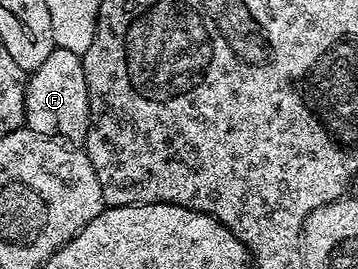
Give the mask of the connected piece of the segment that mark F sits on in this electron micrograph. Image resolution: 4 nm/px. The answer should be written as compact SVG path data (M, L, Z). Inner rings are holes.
M55 47L53 54L45 58L45 63L36 72L28 75L26 90L26 127L37 134L50 136L71 146L79 146L86 141L91 111L82 56L73 54L73 50Z

